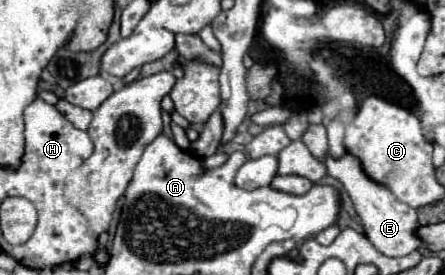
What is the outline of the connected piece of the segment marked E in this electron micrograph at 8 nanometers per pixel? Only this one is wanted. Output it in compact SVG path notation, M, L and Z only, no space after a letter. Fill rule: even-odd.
M346 152L340 158L334 158L332 154L326 154L326 168L328 168L328 176L338 178L344 186L344 190L348 192L348 196L354 202L354 208L360 216L360 222L364 226L364 234L366 238L384 254L384 256L406 256L414 250L418 250L422 246L422 242L418 240L418 236L414 234L418 228L418 220L416 220L416 210L410 208L408 204L400 202L390 188L386 188L384 184L378 184L376 180L372 180L364 168L362 162Z

